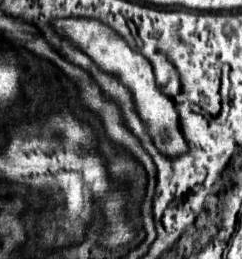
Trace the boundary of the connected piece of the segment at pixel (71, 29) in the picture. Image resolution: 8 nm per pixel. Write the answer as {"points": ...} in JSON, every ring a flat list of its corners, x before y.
{"points":[[60,19,60,21,56,21,54,27,60,35,64,35,64,39,70,39,76,47,80,47,84,53,88,53,104,71,118,75,130,87,134,103,136,103,136,110,140,118,146,121,150,135,154,137,154,143,160,147,160,151,164,151,164,155,180,155,186,151,186,141,180,133,174,101,170,97,166,97,154,83,152,65,144,55,132,51,126,45,126,41,120,35,116,35,116,31,112,31,110,27,106,27,104,23,100,23,96,19]]}

